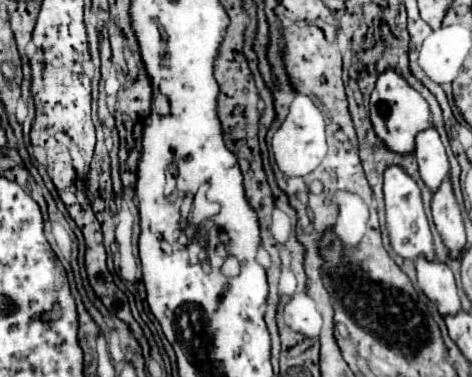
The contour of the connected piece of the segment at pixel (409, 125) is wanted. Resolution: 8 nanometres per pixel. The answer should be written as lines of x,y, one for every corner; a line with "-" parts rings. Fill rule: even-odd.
387,68
379,74
375,90
371,94
371,122
377,136
389,146
389,150
413,152
415,134
429,126
431,110
425,98
415,88
411,88
409,82
395,68

